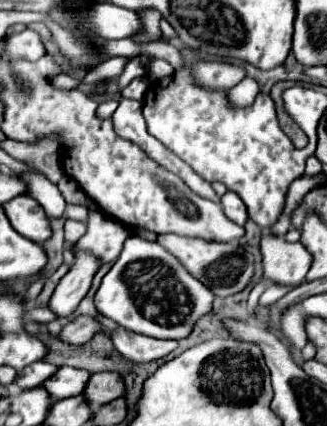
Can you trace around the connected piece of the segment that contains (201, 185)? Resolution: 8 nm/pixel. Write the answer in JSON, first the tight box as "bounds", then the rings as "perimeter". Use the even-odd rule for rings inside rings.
{"bounds":[112,98,220,202],"perimeter":[[[122,98],[120,106],[116,108],[116,112],[112,116],[112,120],[114,120],[114,130],[116,130],[118,136],[138,144],[148,156],[152,156],[156,162],[160,162],[170,172],[180,176],[188,184],[188,188],[192,192],[196,192],[198,196],[204,196],[212,202],[220,202],[220,196],[212,190],[212,186],[202,176],[198,176],[184,160],[180,160],[162,142],[158,142],[154,136],[148,134],[146,122],[144,122],[144,116],[142,116],[142,104],[138,100]]]}

